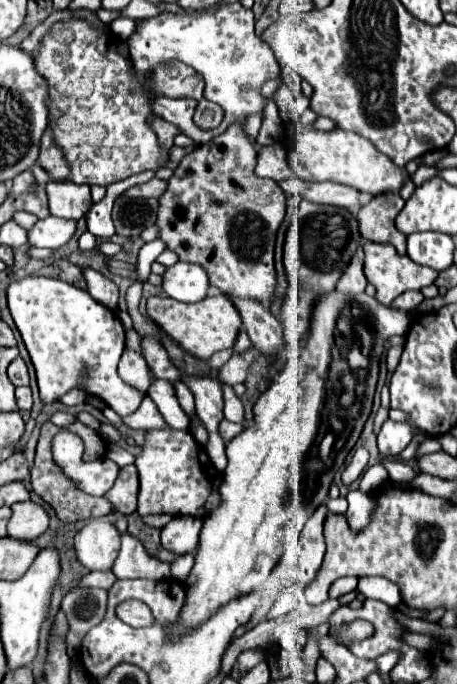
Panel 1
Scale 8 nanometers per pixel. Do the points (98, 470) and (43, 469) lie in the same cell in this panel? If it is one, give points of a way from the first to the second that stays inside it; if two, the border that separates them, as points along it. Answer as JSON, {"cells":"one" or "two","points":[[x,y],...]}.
{"cells":"two","points":[[51,450],[55,465],[58,465],[59,469],[63,471],[63,475],[66,475],[67,479],[72,481],[72,484],[75,484],[81,490]]}

